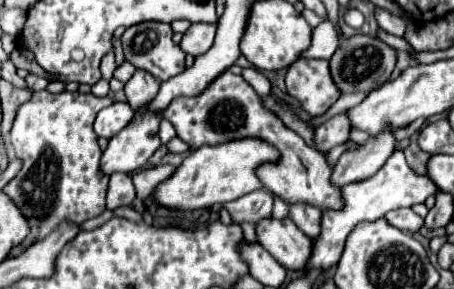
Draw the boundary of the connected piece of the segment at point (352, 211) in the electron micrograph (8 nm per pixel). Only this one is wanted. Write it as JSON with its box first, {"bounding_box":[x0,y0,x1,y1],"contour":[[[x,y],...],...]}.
{"bounding_box":[305,149,437,273],"contour":[[[395,149],[393,155],[387,159],[387,163],[373,177],[359,181],[359,183],[345,185],[345,187],[341,187],[341,191],[343,191],[343,207],[339,211],[323,211],[321,233],[319,233],[319,239],[313,239],[313,251],[305,265],[305,271],[309,271],[309,269],[319,269],[321,273],[329,271],[331,267],[335,267],[339,263],[345,239],[357,223],[375,221],[375,219],[385,217],[393,209],[403,209],[403,207],[411,207],[415,203],[423,203],[431,193],[437,193],[437,187],[425,175],[417,177],[409,169],[403,151]]]}

